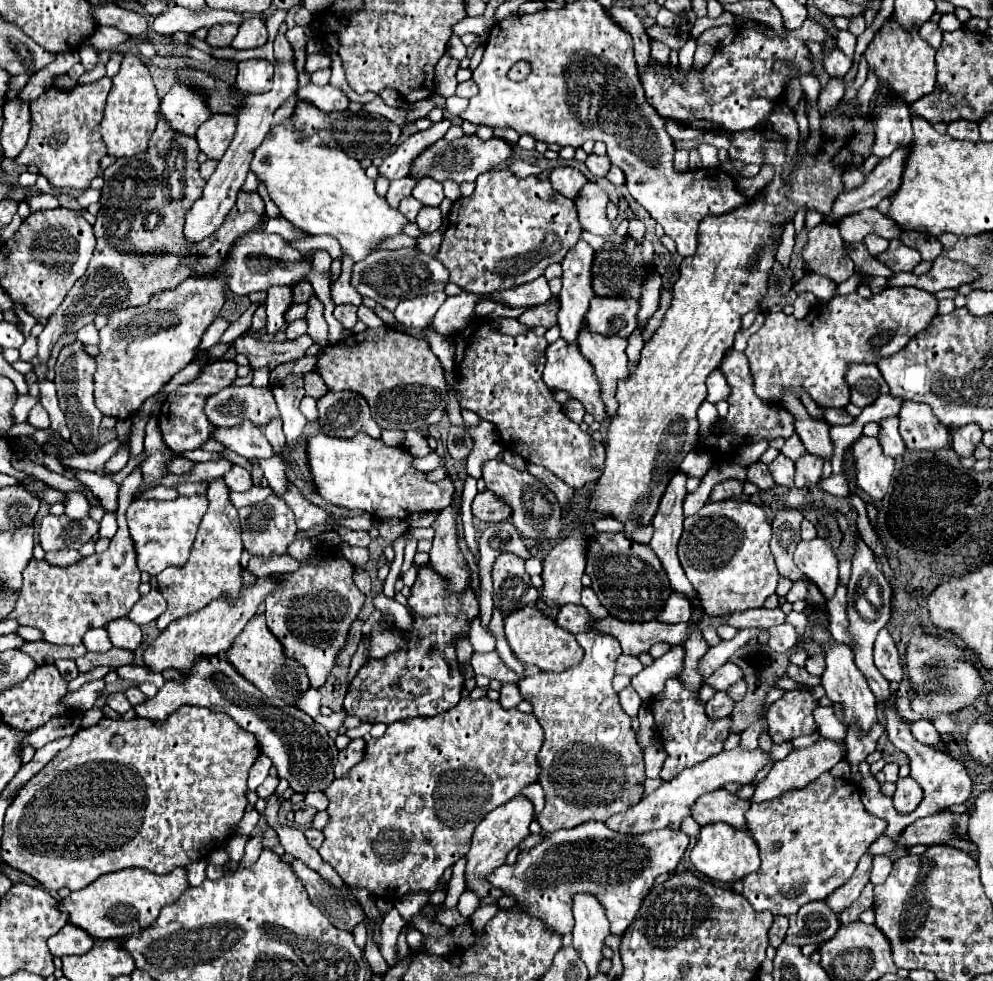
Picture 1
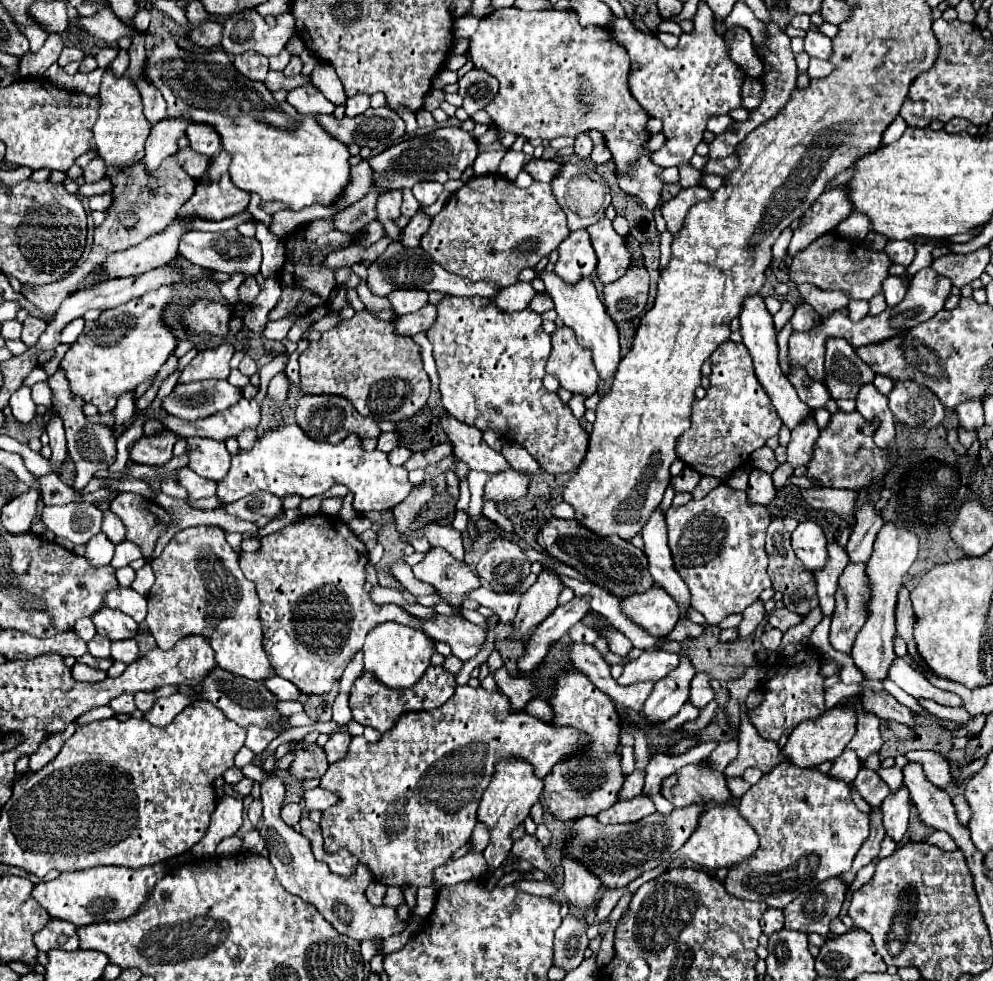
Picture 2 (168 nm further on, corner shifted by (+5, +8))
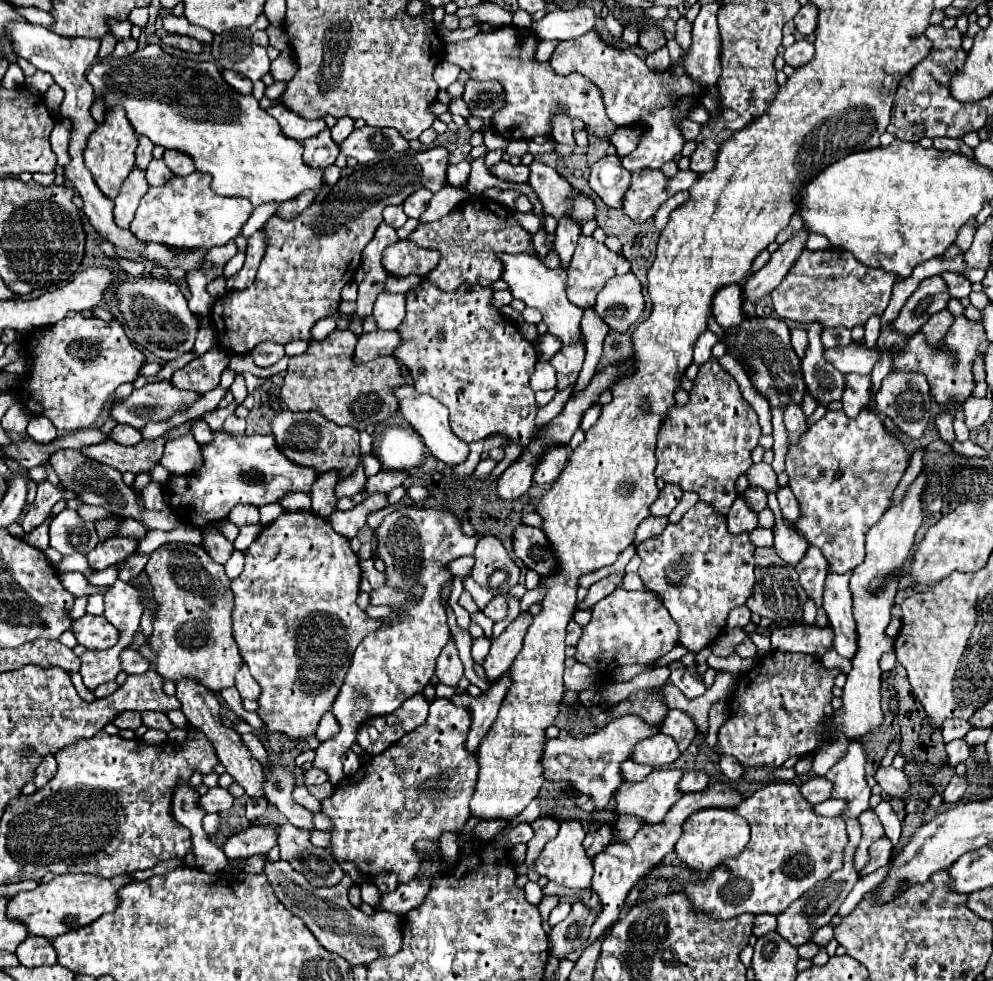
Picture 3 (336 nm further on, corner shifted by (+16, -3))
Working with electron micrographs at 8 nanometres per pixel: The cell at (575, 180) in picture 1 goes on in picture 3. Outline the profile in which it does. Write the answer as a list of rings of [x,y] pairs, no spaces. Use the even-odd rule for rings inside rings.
[[[500,161],[498,165],[494,165],[490,173],[500,177],[502,181],[510,181],[510,183],[528,183],[528,177],[530,177],[530,169],[526,165],[522,165],[522,163],[512,165],[506,161]]]

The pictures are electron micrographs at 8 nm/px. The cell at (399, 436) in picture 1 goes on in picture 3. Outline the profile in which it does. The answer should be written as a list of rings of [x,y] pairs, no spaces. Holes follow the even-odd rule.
[[[336,469],[326,471],[316,479],[312,487],[312,511],[324,519],[334,512],[334,505],[336,505],[334,493],[336,479],[338,479],[336,475],[338,475]]]

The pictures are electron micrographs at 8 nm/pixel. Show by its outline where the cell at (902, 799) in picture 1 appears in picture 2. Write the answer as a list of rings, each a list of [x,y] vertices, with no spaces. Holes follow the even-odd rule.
[[[903,786],[899,792],[889,794],[883,804],[883,826],[887,830],[887,834],[899,842],[903,838],[903,834],[907,832],[907,820],[909,820],[909,792]]]

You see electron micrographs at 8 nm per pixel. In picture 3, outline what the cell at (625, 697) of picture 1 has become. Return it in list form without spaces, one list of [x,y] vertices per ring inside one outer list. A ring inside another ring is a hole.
[[[632,759],[624,761],[624,763],[620,765],[620,769],[622,769],[622,781],[626,781],[626,783],[630,783],[630,785],[644,781],[644,779],[646,779],[646,775],[652,771],[650,767],[640,765],[640,763],[632,761]]]

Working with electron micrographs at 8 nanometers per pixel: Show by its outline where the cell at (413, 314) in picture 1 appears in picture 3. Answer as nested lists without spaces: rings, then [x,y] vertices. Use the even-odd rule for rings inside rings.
[[[380,293],[376,303],[374,303],[374,319],[380,329],[396,329],[404,317],[406,317],[406,307],[404,307],[404,295],[394,295],[394,293]]]

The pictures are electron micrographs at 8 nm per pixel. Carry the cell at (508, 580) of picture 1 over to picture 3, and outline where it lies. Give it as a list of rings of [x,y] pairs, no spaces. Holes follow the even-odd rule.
[[[492,535],[482,537],[476,545],[474,559],[476,559],[472,569],[474,581],[480,587],[490,589],[494,595],[506,595],[518,583],[520,569],[510,559],[508,551],[496,537]]]

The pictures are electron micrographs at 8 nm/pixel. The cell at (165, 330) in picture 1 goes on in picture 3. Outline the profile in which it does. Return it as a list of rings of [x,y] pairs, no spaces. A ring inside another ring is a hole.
[[[70,313],[68,317],[64,317],[64,321],[58,321],[52,327],[28,333],[24,351],[34,357],[34,367],[30,371],[32,379],[22,385],[22,403],[30,413],[48,417],[60,431],[88,429],[100,417],[104,405],[112,399],[116,387],[122,383],[132,383],[140,375],[140,369],[146,361],[144,351],[128,339],[122,323],[116,317],[106,323],[94,317],[84,319],[78,313]]]

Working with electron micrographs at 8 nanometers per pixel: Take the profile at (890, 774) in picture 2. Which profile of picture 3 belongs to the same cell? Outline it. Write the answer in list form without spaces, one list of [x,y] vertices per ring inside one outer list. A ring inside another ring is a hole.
[[[882,799],[882,801],[874,807],[874,813],[880,817],[880,821],[882,821],[884,829],[886,829],[886,835],[890,837],[892,845],[896,845],[898,839],[900,839],[900,821],[898,821],[898,817],[896,817],[890,801],[888,801],[888,799]]]

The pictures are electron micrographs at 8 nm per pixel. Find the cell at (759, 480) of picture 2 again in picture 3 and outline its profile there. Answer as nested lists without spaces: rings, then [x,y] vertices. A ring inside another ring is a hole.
[[[738,495],[728,511],[728,529],[732,533],[742,533],[742,531],[752,531],[756,527],[758,527],[758,513],[754,513],[746,503],[746,499]]]

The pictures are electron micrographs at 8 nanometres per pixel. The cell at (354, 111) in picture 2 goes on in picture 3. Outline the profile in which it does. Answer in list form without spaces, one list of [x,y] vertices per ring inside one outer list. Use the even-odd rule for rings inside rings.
[[[342,117],[342,119],[338,119],[338,123],[332,127],[332,139],[334,139],[336,143],[340,143],[340,141],[344,141],[344,139],[352,133],[352,129],[354,129],[354,121],[352,121],[350,117]]]

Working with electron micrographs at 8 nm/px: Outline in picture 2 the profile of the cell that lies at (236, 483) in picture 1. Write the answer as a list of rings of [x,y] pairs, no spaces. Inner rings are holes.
[[[187,438],[187,456],[189,468],[207,480],[221,480],[231,466],[225,442],[211,438]]]

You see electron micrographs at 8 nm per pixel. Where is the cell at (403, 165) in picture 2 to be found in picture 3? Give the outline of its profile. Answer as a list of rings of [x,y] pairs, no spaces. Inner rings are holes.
[[[440,145],[416,155],[378,161],[348,177],[342,175],[322,203],[308,207],[298,217],[290,221],[270,217],[264,225],[270,241],[254,285],[244,291],[228,291],[214,303],[212,321],[220,345],[238,355],[252,351],[262,341],[280,345],[292,339],[310,341],[310,327],[318,319],[338,313],[340,291],[360,267],[362,249],[372,239],[376,225],[380,225],[382,209],[386,205],[402,205],[418,189],[440,191],[446,185],[448,155],[450,151]]]

